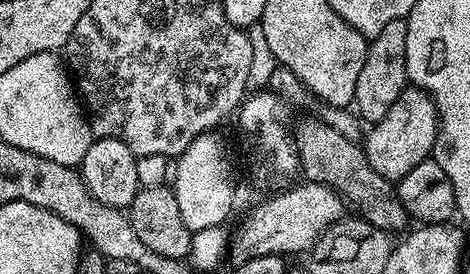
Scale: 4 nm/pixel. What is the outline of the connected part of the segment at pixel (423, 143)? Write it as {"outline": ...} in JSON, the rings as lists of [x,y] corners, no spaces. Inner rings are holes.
{"outline":[[[405,87],[402,95],[390,103],[390,111],[386,111],[386,115],[382,115],[382,119],[369,129],[372,130],[362,141],[362,148],[366,159],[370,159],[370,167],[374,167],[374,171],[387,181],[399,183],[414,167],[431,158],[436,133],[440,129],[440,114],[425,89]]]}

